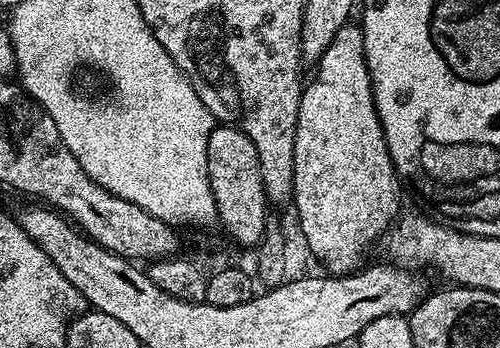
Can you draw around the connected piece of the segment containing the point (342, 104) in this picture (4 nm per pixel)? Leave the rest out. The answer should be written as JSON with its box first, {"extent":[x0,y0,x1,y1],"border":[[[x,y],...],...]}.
{"extent":[292,23,400,275],"border":[[[354,23],[340,27],[313,71],[314,78],[302,90],[296,119],[292,209],[298,212],[302,237],[311,255],[322,261],[323,270],[345,275],[363,264],[366,248],[395,224],[400,181],[374,105],[361,28]]]}

